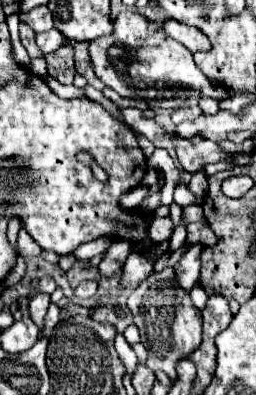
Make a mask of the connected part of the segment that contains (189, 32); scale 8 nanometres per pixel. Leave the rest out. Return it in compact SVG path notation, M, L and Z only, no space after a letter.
M166 21L166 23L164 23L164 31L166 31L172 39L180 41L180 43L182 43L186 49L190 49L192 53L196 53L196 51L210 51L210 49L212 49L210 39L208 39L198 27L182 25L182 23L178 23L178 21Z

